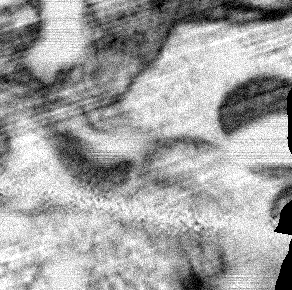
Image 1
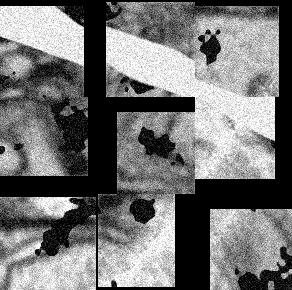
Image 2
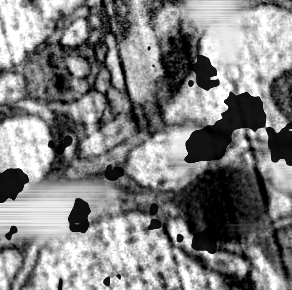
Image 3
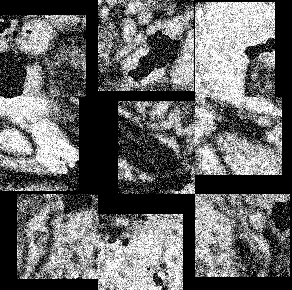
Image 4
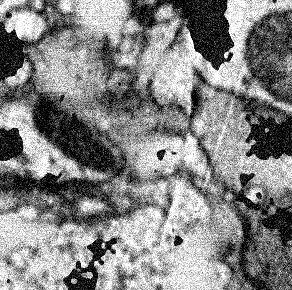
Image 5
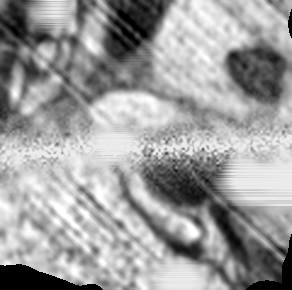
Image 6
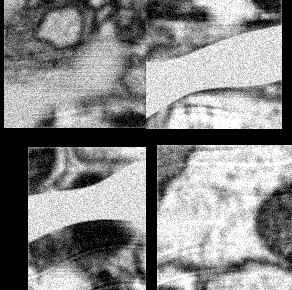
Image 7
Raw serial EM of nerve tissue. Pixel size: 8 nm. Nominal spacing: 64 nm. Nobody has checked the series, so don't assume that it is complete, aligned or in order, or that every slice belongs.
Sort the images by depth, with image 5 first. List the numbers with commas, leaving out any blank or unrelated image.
5, 4, 2, 1, 7, 3, 6

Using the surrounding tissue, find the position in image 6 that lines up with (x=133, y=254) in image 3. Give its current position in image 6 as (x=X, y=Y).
(x=87, y=202)

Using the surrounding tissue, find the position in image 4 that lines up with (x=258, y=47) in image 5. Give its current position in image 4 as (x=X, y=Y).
(x=261, y=81)

